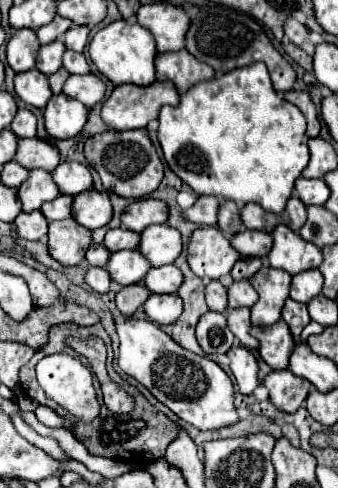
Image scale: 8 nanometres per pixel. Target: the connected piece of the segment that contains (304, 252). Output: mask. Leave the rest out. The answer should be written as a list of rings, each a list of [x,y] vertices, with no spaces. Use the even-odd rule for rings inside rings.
[[[280,224],[272,232],[274,244],[268,254],[268,262],[272,268],[286,270],[288,274],[298,274],[310,268],[318,268],[322,262],[322,252],[312,244],[306,242],[298,232],[290,230],[288,226]]]

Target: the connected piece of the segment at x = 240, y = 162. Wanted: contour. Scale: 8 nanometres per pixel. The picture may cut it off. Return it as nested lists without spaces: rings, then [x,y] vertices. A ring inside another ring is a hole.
[[[254,62],[250,66],[244,66],[244,68],[236,68],[236,70],[230,70],[226,74],[218,74],[214,76],[212,80],[206,80],[206,82],[198,82],[194,84],[186,94],[180,96],[180,104],[178,106],[162,106],[160,108],[160,116],[158,116],[158,142],[162,146],[162,152],[164,152],[164,160],[168,162],[170,170],[182,178],[182,182],[186,182],[196,194],[208,194],[208,196],[216,196],[216,198],[222,198],[222,200],[234,200],[234,202],[256,202],[260,204],[266,212],[274,212],[274,214],[280,214],[286,206],[286,200],[290,198],[290,192],[294,188],[294,180],[300,176],[300,172],[306,168],[308,164],[308,146],[306,146],[306,120],[302,116],[302,112],[286,102],[284,98],[280,98],[276,94],[276,90],[272,88],[272,82],[270,82],[270,76],[268,76],[268,68],[264,62]]]

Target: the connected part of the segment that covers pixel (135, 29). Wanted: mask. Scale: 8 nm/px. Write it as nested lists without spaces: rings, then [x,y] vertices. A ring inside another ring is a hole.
[[[118,20],[118,22],[104,26],[102,30],[94,34],[88,46],[88,52],[98,72],[104,74],[114,86],[120,86],[120,84],[148,86],[156,80],[154,78],[154,56],[156,56],[154,38],[150,38],[150,32],[146,32],[136,22]]]

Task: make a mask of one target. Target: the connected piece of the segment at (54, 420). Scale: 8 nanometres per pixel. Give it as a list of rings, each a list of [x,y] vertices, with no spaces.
[[[46,406],[36,408],[36,418],[46,426],[62,426],[64,424],[64,420],[52,408],[46,408]]]

